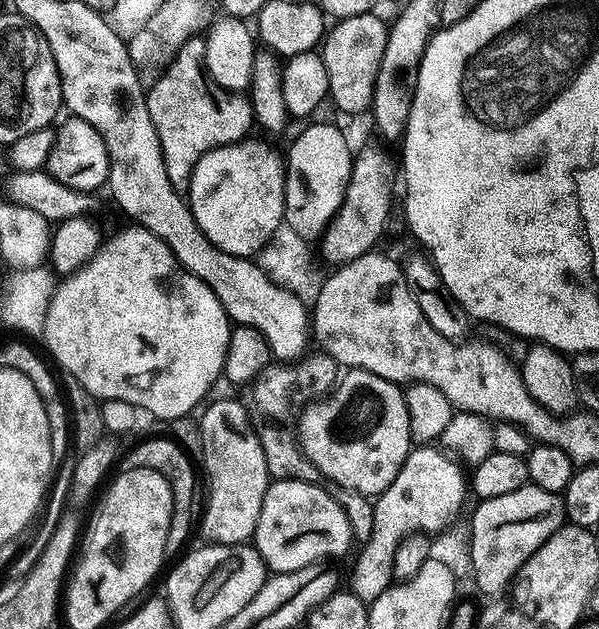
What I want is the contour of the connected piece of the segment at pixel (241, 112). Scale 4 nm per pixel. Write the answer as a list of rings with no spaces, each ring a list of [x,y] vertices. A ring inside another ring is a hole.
[[[200,35],[190,37],[180,50],[175,53],[173,60],[164,69],[147,92],[151,122],[155,122],[155,130],[159,134],[159,142],[163,150],[163,162],[167,170],[167,178],[171,178],[171,186],[179,193],[189,191],[191,174],[203,158],[211,150],[221,148],[225,144],[235,144],[250,135],[249,127],[254,127],[253,106],[248,95],[238,94],[224,88],[218,88],[211,83],[211,77],[205,71],[205,42]]]

